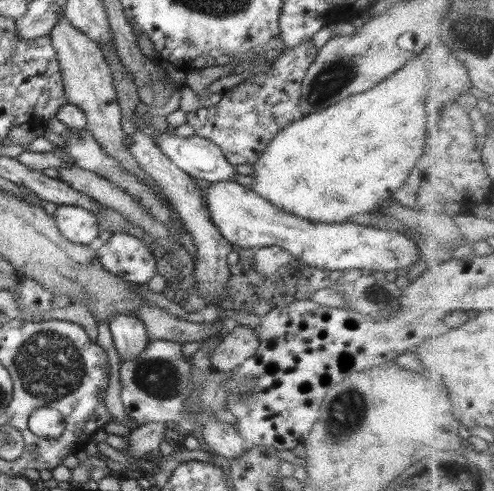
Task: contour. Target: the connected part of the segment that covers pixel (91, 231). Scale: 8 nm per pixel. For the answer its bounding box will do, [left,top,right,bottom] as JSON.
[53,205,99,246]

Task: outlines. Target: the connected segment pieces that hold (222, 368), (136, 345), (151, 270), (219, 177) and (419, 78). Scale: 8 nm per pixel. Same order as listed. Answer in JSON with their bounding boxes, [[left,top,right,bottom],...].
[[210,324,259,373],[108,313,149,362],[96,232,155,285],[151,134,235,182],[249,42,472,224]]

